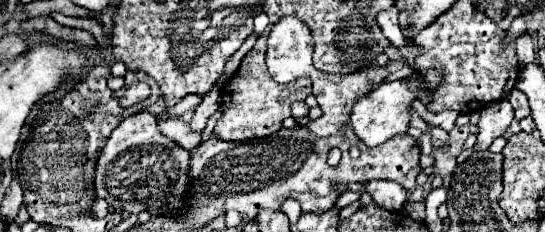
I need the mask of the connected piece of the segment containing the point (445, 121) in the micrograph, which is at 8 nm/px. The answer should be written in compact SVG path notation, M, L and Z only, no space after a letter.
M420 100L413 101L413 109L418 110L418 114L420 114L428 124L440 126L440 128L444 128L444 130L448 130L448 132L452 130L452 126L454 126L454 122L456 122L456 118L458 118L458 112L450 112L450 110L442 112L442 114L432 114L432 112L426 110L426 106L424 106Z

